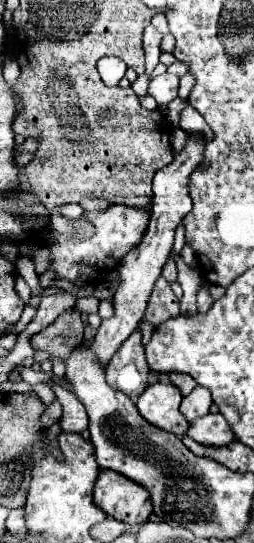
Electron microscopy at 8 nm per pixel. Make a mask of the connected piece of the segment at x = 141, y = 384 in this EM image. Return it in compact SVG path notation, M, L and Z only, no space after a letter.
M139 330L133 332L111 358L105 368L107 384L129 398L139 398L149 384L149 366L145 362L145 350Z

